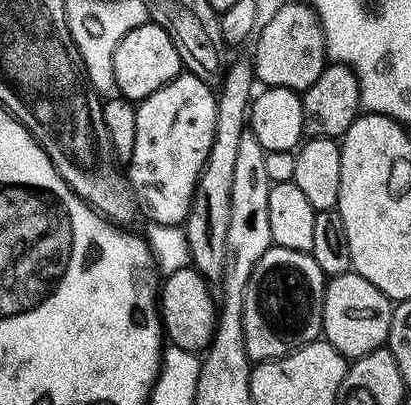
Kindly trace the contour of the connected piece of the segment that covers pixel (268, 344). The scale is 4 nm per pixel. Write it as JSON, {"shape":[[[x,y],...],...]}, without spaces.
{"shape":[[[271,244],[268,252],[260,256],[246,289],[242,313],[246,355],[255,363],[269,362],[276,358],[284,358],[310,342],[319,341],[322,334],[322,296],[326,292],[327,281],[327,275],[323,274],[320,264],[316,264],[313,254]]]}

